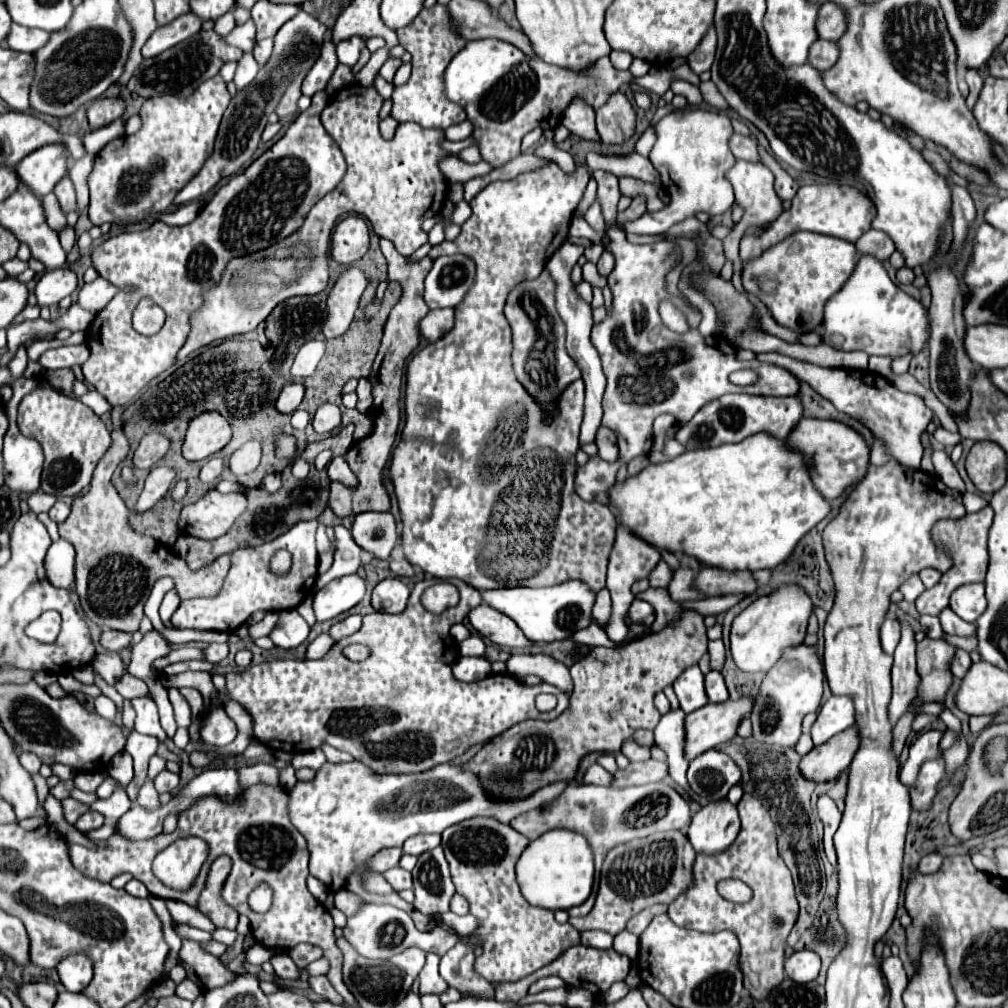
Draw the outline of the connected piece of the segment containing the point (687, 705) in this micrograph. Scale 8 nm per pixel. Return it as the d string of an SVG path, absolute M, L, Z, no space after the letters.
M697 664L685 668L681 676L673 682L673 688L685 714L691 714L707 704L707 694L703 688L703 672L699 670Z

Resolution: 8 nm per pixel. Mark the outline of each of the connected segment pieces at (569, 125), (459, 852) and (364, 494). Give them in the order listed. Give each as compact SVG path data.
M575 98L563 110L561 124L575 136L581 136L587 140L599 140L599 134L595 130L595 112L583 98Z
M483 816L457 822L443 832L441 846L445 850L445 858L451 866L453 884L455 884L457 892L469 900L471 914L477 916L477 920L481 924L477 928L477 934L483 940L483 954L475 960L473 970L491 984L521 980L521 978L533 974L535 970L543 968L545 964L553 962L565 948L581 942L581 934L569 922L557 924L557 920L553 918L553 910L533 906L523 898L519 884L515 880L515 864L517 864L521 852L527 848L527 844L529 844L529 840L523 834L519 834L517 830L513 830L509 824L503 824L495 818L483 818Z
M381 240L379 244L381 244L381 252L385 254L387 264L389 264L389 278L397 280L403 286L403 296L395 304L395 308L391 310L389 320L385 324L383 342L381 342L381 348L379 348L379 354L377 354L377 358L383 358L381 366L379 366L379 360L377 360L375 366L373 366L373 372L369 376L369 382L373 384L373 398L375 398L373 406L369 410L369 414L375 420L373 432L365 440L355 442L351 446L351 450L345 454L345 460L349 462L349 466L351 466L353 474L357 476L359 484L357 484L357 488L351 490L349 486L345 486L341 482L331 482L329 506L339 518L355 516L355 514L361 514L361 512L367 512L367 510L377 510L377 512L391 510L391 498L389 498L387 488L383 486L383 468L385 468L385 464L391 456L395 436L397 436L397 430L399 430L399 422L401 422L399 402L401 402L401 384L403 384L405 362L413 354L413 350L419 346L419 340L421 340L419 322L429 312L429 306L423 300L423 282L425 282L427 272L431 270L431 258L425 256L423 260L411 262L411 260L407 260L405 256L401 256L397 252L397 248L391 240Z

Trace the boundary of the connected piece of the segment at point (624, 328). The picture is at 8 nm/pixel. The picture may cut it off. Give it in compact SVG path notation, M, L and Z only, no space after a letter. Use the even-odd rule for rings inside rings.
M613 230L613 234L609 234L611 244L609 244L609 252L613 252L615 256L615 268L609 274L609 286L613 292L613 310L607 314L605 320L601 320L599 324L593 326L591 332L591 342L599 352L599 358L603 362L603 372L607 376L607 390L603 396L603 426L611 428L617 434L619 440L619 456L616 462L606 463L600 461L598 456L589 458L589 462L581 468L577 468L575 474L575 490L577 494L591 502L597 500L601 504L609 504L609 488L613 486L615 474L623 464L628 464L629 460L633 460L635 456L643 456L649 454L651 450L651 426L653 420L659 414L671 412L675 418L687 418L691 420L695 416L695 412L699 408L703 408L705 404L713 402L715 398L721 398L723 394L729 392L745 392L745 394L757 394L757 396L795 396L799 392L799 380L785 368L769 364L769 362L759 362L759 360L749 360L749 362L741 362L737 360L737 350L735 348L717 348L717 346L709 346L705 342L705 338L699 334L697 326L701 322L701 312L689 302L683 300L679 296L671 296L667 292L667 282L665 276L675 268L675 246L671 242L653 242L653 244L631 244L625 240L625 234L621 234L621 230ZM671 298L687 316L691 330L687 334L675 334L669 328L663 326L657 306L661 300ZM739 368L753 368L759 374L757 384L753 386L735 386L729 382L729 374L739 370Z

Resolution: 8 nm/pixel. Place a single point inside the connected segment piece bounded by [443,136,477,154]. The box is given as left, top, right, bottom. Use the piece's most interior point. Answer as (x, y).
(454, 147)

